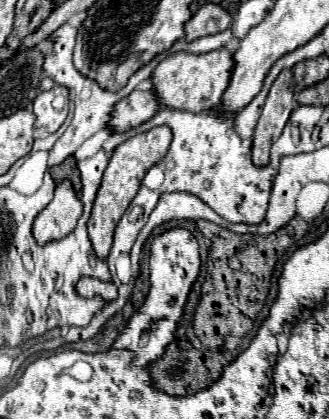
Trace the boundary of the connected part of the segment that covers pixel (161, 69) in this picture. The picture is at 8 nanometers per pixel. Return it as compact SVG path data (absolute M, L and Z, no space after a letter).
M216 49L210 53L194 55L194 53L176 53L166 57L156 71L152 73L152 83L156 93L160 95L160 103L172 109L184 111L208 111L222 103L222 95L230 83L234 69L234 57L228 49Z

